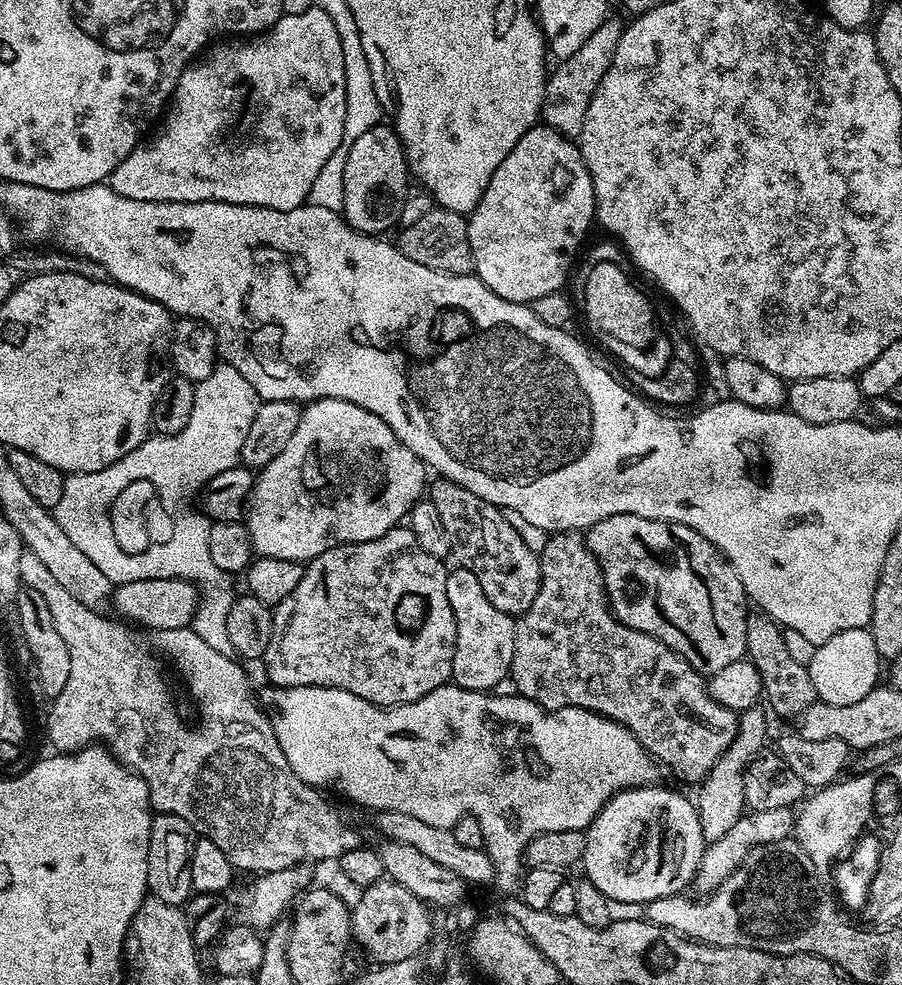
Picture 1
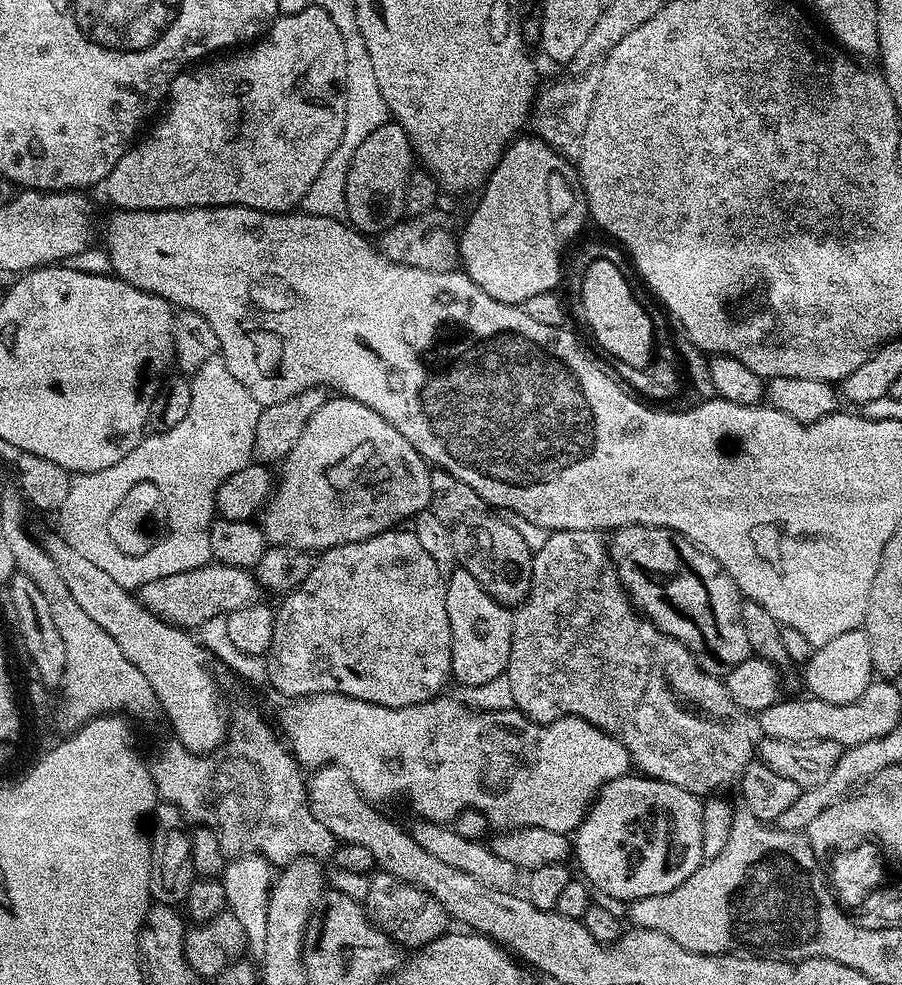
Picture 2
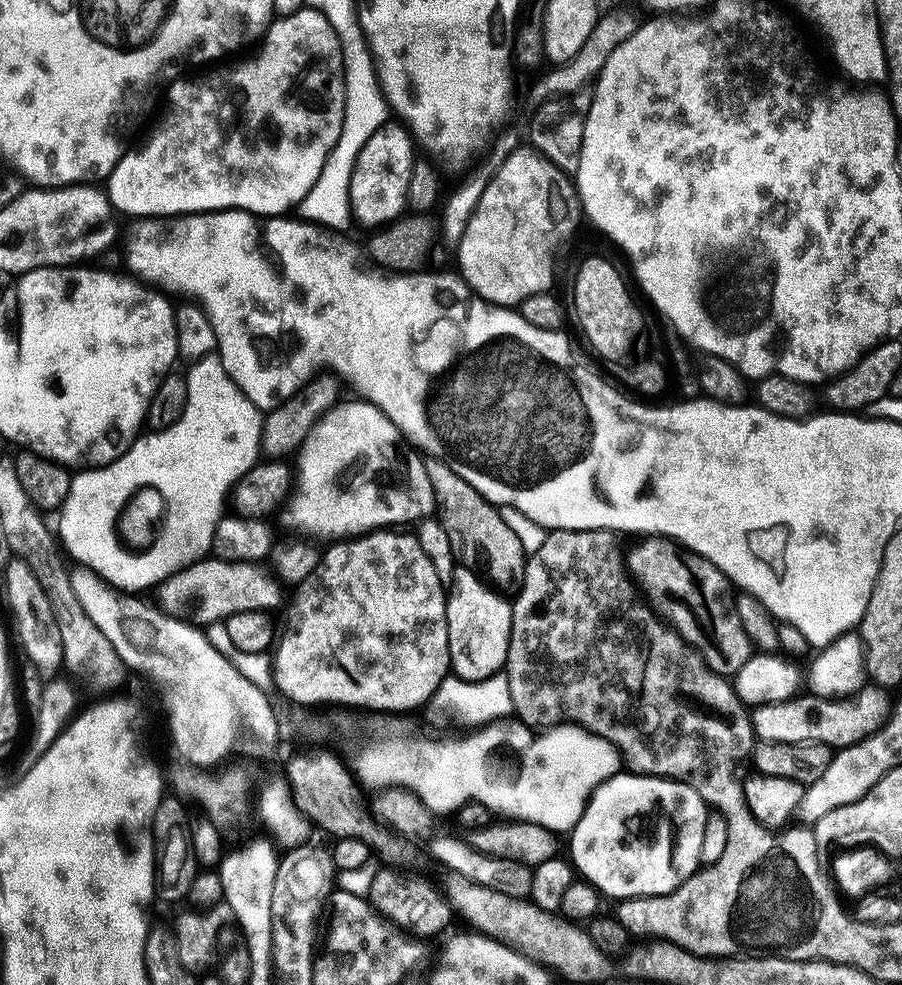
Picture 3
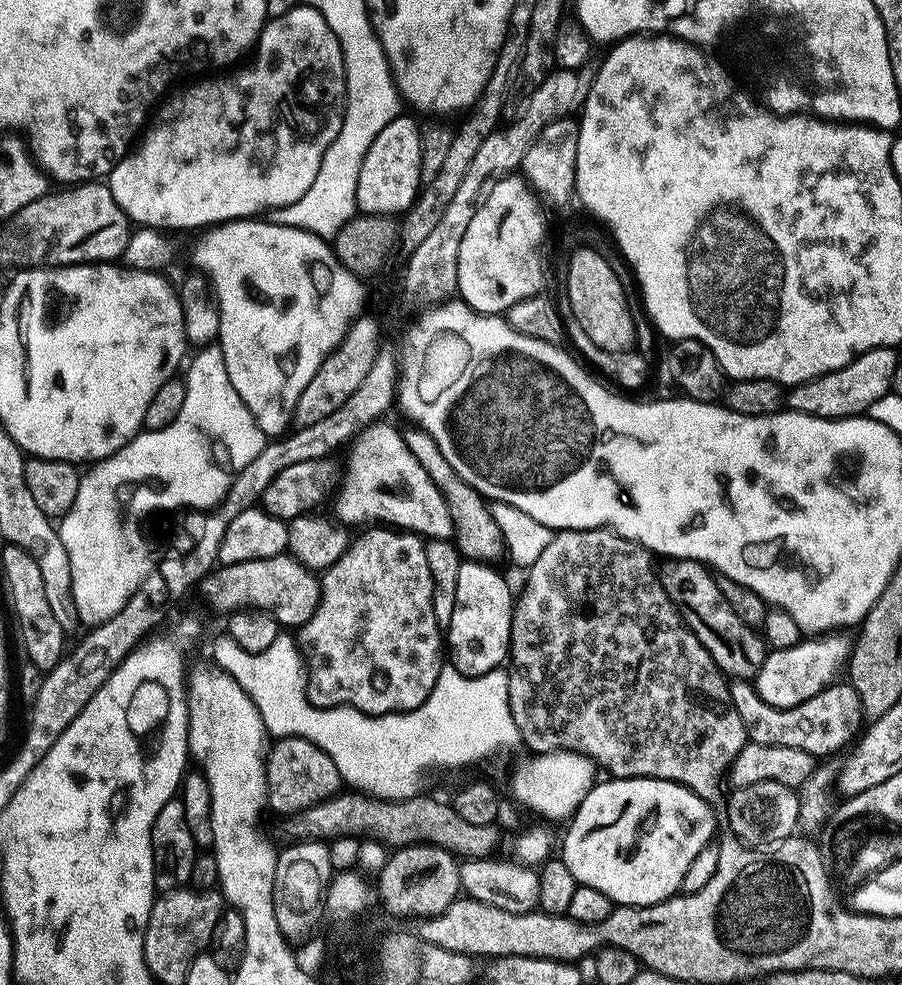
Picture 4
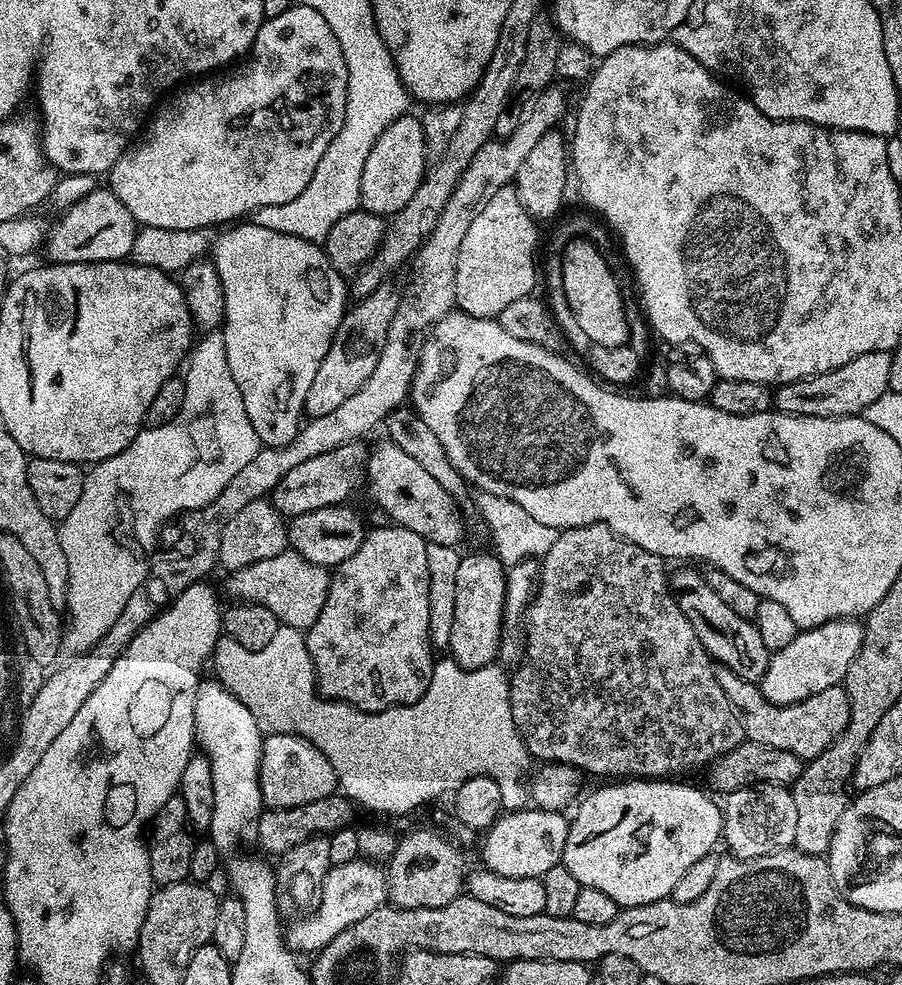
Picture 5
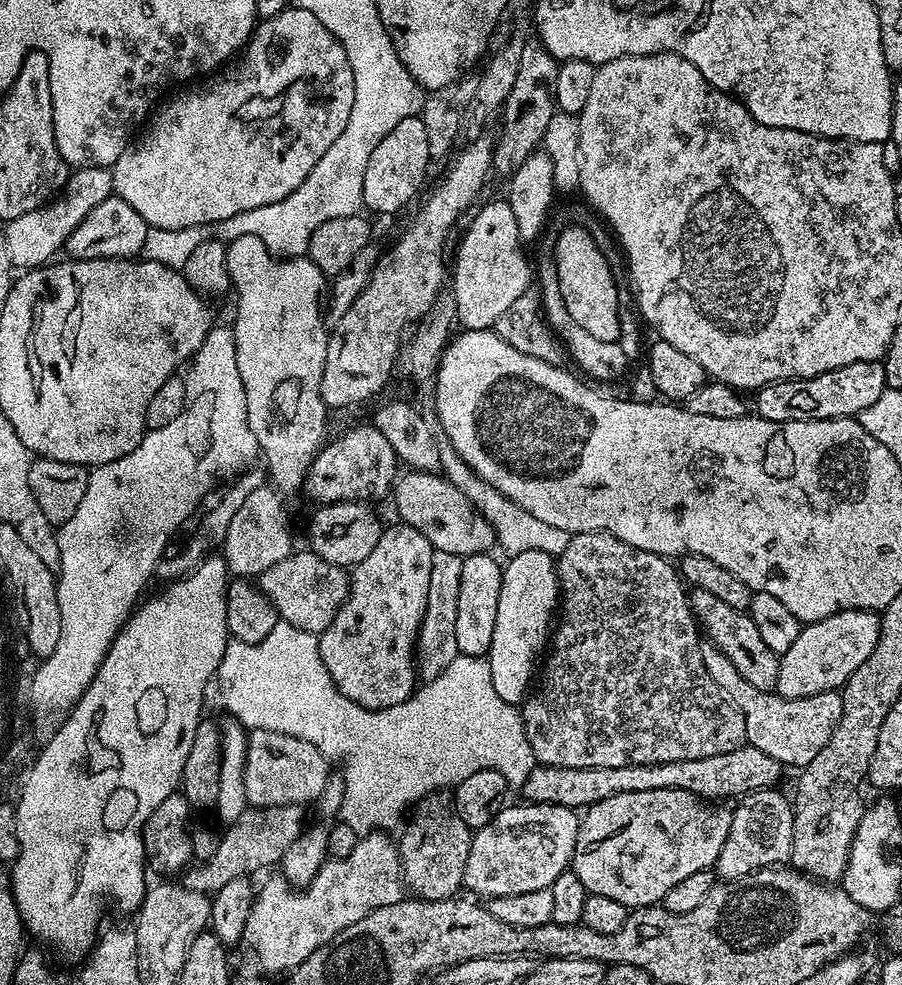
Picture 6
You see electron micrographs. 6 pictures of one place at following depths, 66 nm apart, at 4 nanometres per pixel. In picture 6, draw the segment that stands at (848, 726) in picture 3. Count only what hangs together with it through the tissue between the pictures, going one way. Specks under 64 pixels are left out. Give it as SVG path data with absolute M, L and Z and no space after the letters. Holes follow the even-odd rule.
M711 642L701 643L702 662L706 665L706 674L714 678L718 690L742 714L746 722L746 741L753 744L762 754L770 754L781 766L793 764L796 770L802 770L812 761L814 754L830 742L830 734L834 734L834 726L838 726L838 718L842 718L842 695L839 691L823 692L806 698L786 698L779 696L775 690L765 690L758 686L750 686L734 662L718 650Z

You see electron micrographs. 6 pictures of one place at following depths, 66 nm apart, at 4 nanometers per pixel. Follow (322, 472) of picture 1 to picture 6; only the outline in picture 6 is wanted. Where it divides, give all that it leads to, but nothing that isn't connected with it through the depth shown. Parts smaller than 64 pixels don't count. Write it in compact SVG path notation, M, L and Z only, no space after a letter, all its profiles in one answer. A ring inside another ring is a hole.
M415 470L405 471L397 475L390 500L396 503L396 512L400 515L397 517L421 532L435 550L446 550L446 554L458 554L463 557L493 551L496 535L490 522L486 522L486 518L482 518L482 514L469 502L466 494L460 493L458 486L445 480L443 475Z

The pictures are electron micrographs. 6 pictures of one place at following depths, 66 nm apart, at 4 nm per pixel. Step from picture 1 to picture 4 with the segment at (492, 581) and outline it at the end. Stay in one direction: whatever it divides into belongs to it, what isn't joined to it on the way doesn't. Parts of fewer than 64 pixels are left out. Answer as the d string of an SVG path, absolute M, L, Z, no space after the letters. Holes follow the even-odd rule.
M408 426L408 429L406 427L403 429L402 435L410 454L414 454L418 458L418 462L422 462L422 470L426 470L426 474L430 474L430 482L434 482L434 486L438 486L438 490L446 502L446 510L450 510L451 539L454 541L456 549L460 551L461 557L464 560L476 560L480 564L495 565L496 560L503 561L506 549L502 530L498 530L498 522L494 522L485 497L481 496L478 490L474 490L474 486L467 484L456 473L454 466L450 466L450 462L446 462L442 450L438 450L438 442L434 442L434 438L430 438L430 434L426 434L418 427Z

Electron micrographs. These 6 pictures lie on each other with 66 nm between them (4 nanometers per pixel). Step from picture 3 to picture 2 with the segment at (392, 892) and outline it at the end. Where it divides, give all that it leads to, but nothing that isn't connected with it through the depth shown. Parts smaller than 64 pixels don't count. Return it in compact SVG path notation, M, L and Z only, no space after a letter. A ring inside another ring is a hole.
M376 874L369 879L368 893L363 903L366 905L368 916L381 931L385 933L397 945L411 950L423 949L431 940L443 936L450 928L450 917L430 894L410 886L393 876Z

